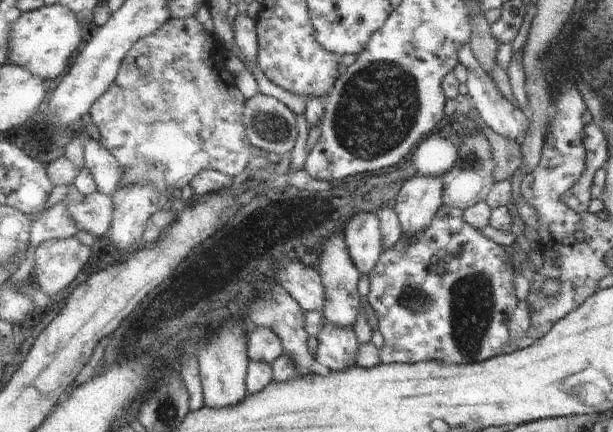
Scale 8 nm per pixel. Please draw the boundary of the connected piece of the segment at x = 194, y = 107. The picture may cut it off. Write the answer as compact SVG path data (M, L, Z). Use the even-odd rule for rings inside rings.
M171 18L162 28L153 32L149 36L139 40L133 49L127 54L121 69L119 70L118 78L114 84L111 84L106 94L101 96L90 111L90 117L94 125L98 127L100 134L100 142L107 146L109 152L115 156L115 160L125 168L125 178L121 182L119 188L123 186L129 186L129 184L155 184L155 190L157 194L165 197L167 194L173 191L173 189L181 189L185 185L190 185L191 180L194 180L195 176L199 175L205 170L217 170L222 174L239 178L243 175L245 170L249 169L251 160L257 157L264 157L262 149L256 149L251 145L250 138L247 135L247 124L245 124L246 111L246 97L239 90L236 84L233 73L229 69L232 55L225 49L225 46L219 41L217 36L207 32L205 26L195 18L185 18L185 20L177 20L177 18Z

